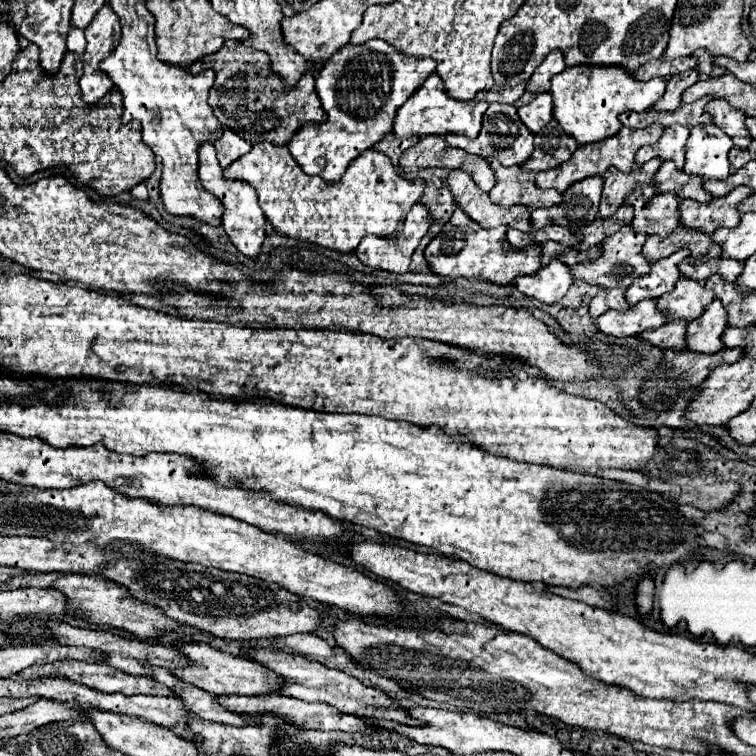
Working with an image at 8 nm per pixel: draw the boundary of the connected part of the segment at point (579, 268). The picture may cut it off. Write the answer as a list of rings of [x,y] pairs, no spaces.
[[[631,224],[621,226],[615,234],[607,236],[603,240],[603,252],[599,254],[597,260],[585,260],[585,262],[573,266],[575,278],[581,278],[589,284],[599,284],[603,288],[613,288],[613,286],[629,288],[635,276],[643,276],[651,270],[651,262],[647,262],[641,252],[645,240],[647,240],[647,236],[643,236],[643,232],[635,232],[631,228]]]

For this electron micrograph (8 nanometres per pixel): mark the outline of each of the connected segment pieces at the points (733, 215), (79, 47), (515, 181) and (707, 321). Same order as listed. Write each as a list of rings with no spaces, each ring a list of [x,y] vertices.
[[[747,186],[733,188],[727,196],[721,196],[719,200],[711,200],[709,204],[699,204],[697,200],[681,200],[681,224],[693,230],[703,232],[715,232],[717,228],[735,228],[741,222],[741,212],[737,210],[737,204],[751,196],[753,190]]]
[[[71,26],[69,36],[67,36],[67,50],[77,52],[77,54],[81,54],[85,50],[85,36],[83,36],[83,30],[81,28]]]
[[[495,158],[489,160],[495,170],[495,186],[489,192],[491,200],[499,206],[525,204],[531,210],[555,206],[561,202],[561,192],[551,192],[551,188],[539,188],[535,184],[537,172],[523,172],[521,166],[503,168]]]
[[[713,300],[705,310],[703,316],[697,320],[697,330],[687,336],[687,348],[695,352],[719,352],[723,344],[719,344],[723,336],[723,328],[727,328],[727,312],[723,312],[723,304]]]

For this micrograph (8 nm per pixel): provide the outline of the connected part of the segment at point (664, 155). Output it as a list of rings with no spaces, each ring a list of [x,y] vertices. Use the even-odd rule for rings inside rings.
[[[673,124],[671,128],[665,128],[659,142],[649,144],[645,148],[639,148],[635,164],[641,166],[643,162],[659,156],[661,160],[673,160],[677,168],[683,168],[683,156],[685,156],[685,144],[687,144],[689,128],[681,124]]]

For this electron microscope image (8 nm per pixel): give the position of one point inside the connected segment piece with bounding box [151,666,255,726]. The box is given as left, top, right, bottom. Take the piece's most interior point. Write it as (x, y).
(206, 706)

